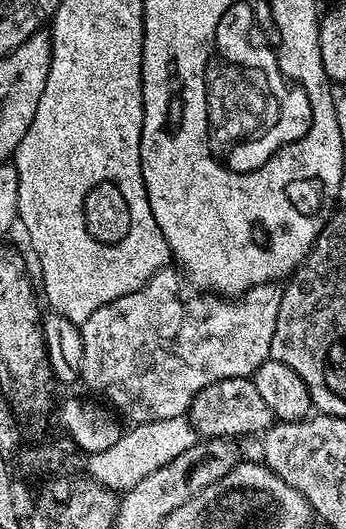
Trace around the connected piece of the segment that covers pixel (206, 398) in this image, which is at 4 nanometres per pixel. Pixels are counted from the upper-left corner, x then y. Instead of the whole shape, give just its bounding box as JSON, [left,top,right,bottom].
[186,376,274,439]

